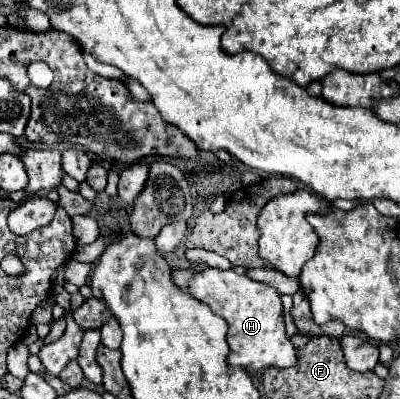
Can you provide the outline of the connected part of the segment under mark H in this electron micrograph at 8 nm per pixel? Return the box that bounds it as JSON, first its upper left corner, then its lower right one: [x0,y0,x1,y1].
[187,267,297,369]

